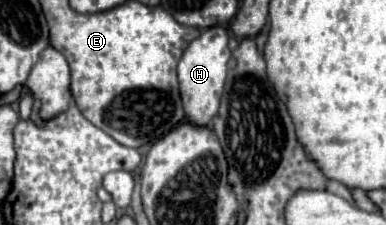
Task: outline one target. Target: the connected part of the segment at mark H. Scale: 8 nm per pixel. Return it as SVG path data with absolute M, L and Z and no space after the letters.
M211 26L211 30L201 32L183 52L177 72L179 72L179 88L181 100L187 114L187 120L197 126L205 126L217 114L219 98L223 92L225 76L227 76L227 62L231 58L231 50L227 48L229 32L223 26Z

